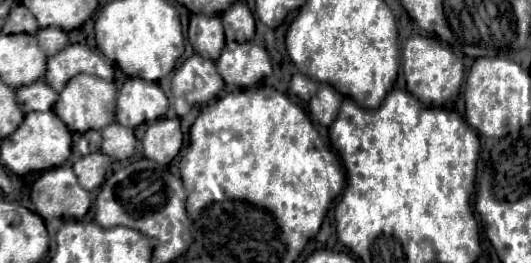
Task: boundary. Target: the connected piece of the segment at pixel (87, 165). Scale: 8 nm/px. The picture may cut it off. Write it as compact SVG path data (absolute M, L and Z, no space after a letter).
M96 151L96 153L90 153L90 155L80 157L72 165L72 169L74 169L80 185L86 191L92 191L92 189L100 187L106 181L106 175L110 171L110 165L112 165L112 161L108 159L108 155L104 155L102 151Z

